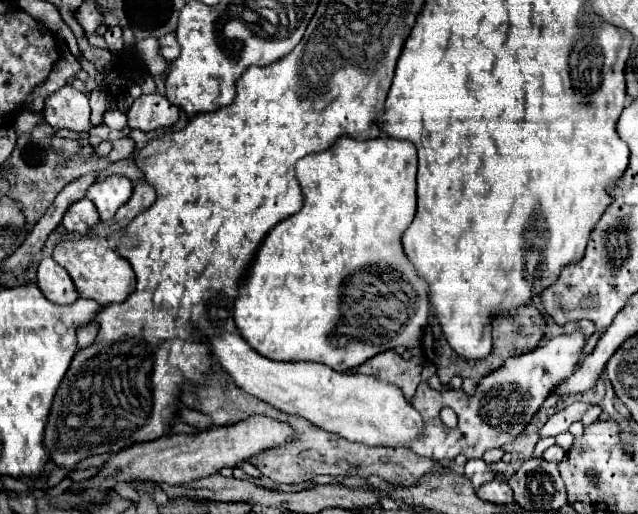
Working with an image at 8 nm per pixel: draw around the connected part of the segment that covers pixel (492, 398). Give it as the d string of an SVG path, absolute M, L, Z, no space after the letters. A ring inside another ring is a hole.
M574 329L572 333L564 333L552 339L542 341L536 351L528 355L520 355L516 359L508 359L504 367L486 375L472 397L468 397L462 389L430 389L428 383L420 383L416 397L412 399L414 409L420 411L424 419L424 429L420 439L412 441L408 447L428 459L434 461L454 461L456 455L466 455L468 459L482 457L484 451L492 447L502 447L510 443L532 419L532 415L540 409L542 401L550 395L550 391L564 379L568 379L584 351L586 335L582 329ZM452 407L458 415L458 427L450 429L440 421L440 409Z

